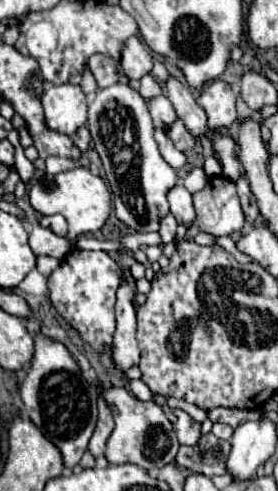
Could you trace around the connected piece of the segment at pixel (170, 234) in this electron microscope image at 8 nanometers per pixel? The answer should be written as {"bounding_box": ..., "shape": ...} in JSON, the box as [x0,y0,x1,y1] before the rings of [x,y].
{"bounding_box":[160,214,176,244],"shape":[[[166,214],[162,220],[160,220],[160,236],[162,236],[162,242],[168,244],[176,238],[176,218],[172,214]]]}

